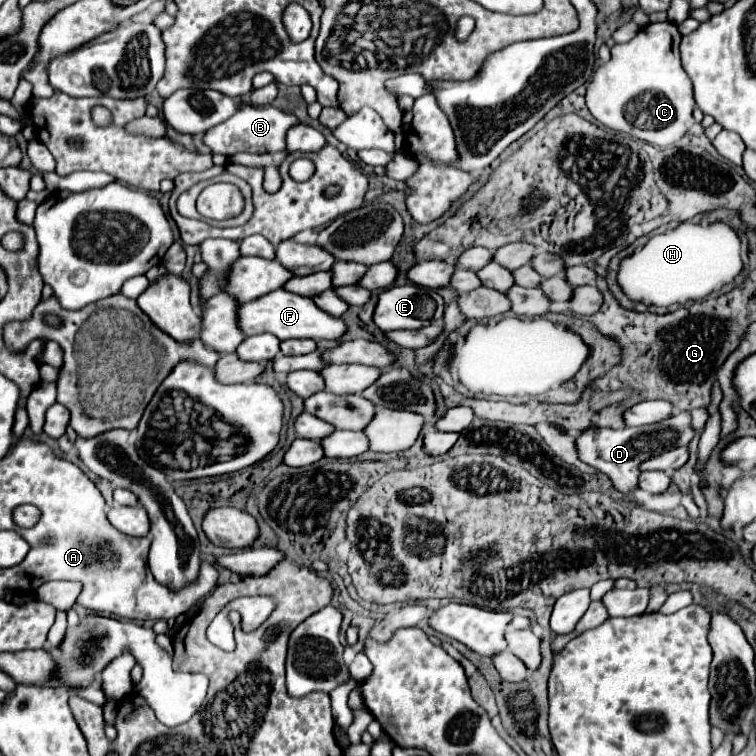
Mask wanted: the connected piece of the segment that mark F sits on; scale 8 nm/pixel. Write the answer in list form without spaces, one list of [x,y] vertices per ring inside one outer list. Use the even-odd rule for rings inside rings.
[[[284,288],[274,290],[272,294],[260,296],[252,302],[238,306],[238,326],[244,332],[244,336],[254,334],[274,334],[278,340],[288,338],[312,338],[312,340],[336,340],[346,332],[346,324],[340,318],[332,318],[330,314],[322,312],[312,298],[298,296],[292,292],[286,292]]]

